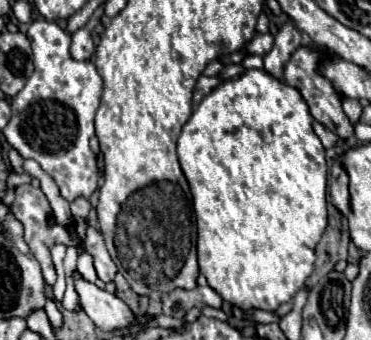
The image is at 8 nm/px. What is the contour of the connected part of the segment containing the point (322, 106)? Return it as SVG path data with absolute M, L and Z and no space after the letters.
M304 43L300 45L292 57L288 59L288 63L284 65L284 81L290 83L292 87L296 87L302 97L306 99L312 117L322 123L324 127L328 127L330 131L334 131L338 135L340 141L348 139L354 135L354 125L350 123L350 119L346 117L346 113L342 111L342 93L334 87L334 83L330 83L330 79L326 79L318 69L322 65L322 61L326 59L326 47L320 47L316 43Z

